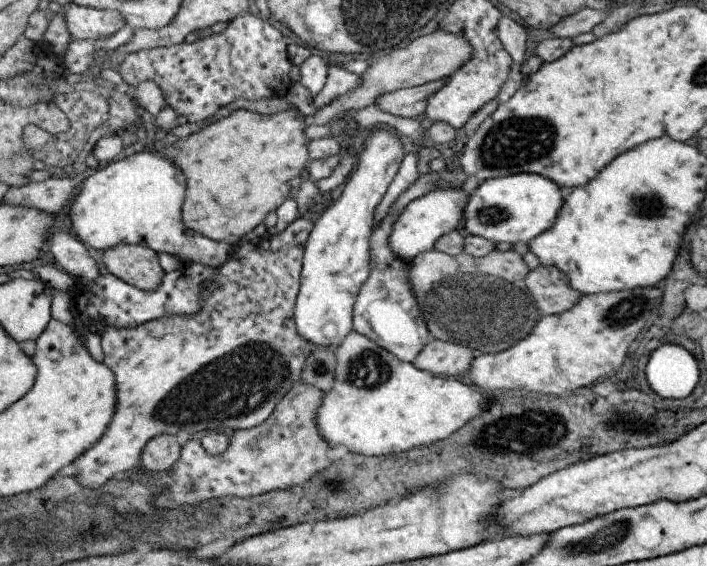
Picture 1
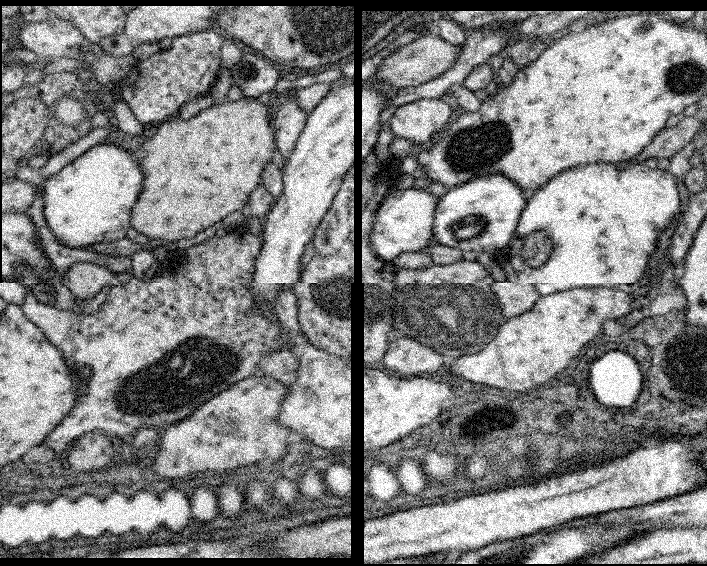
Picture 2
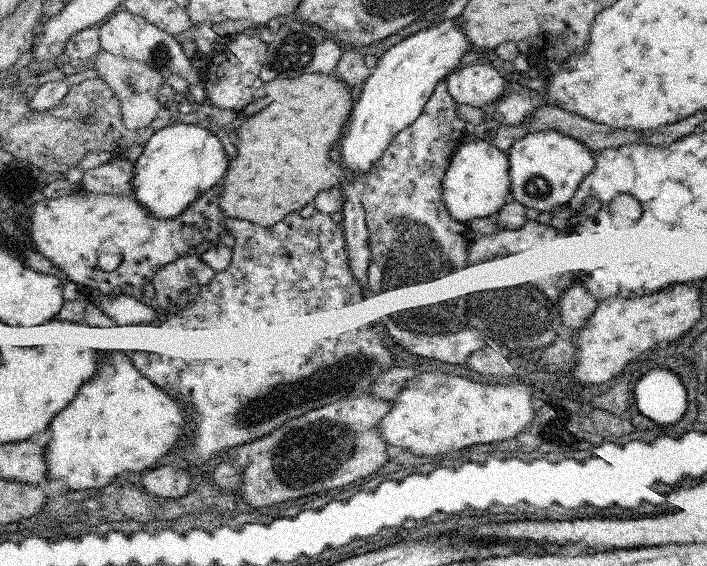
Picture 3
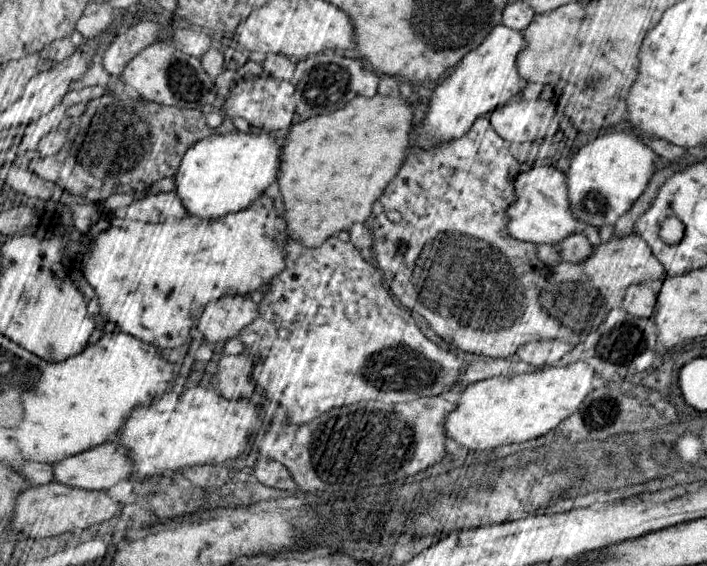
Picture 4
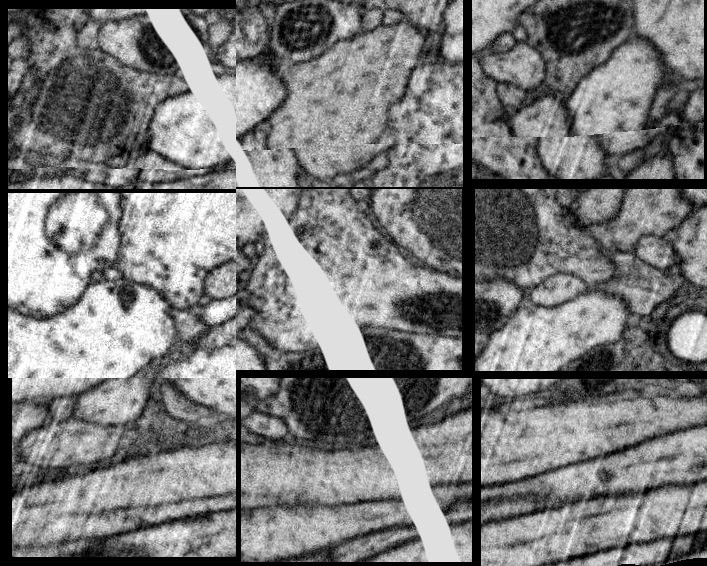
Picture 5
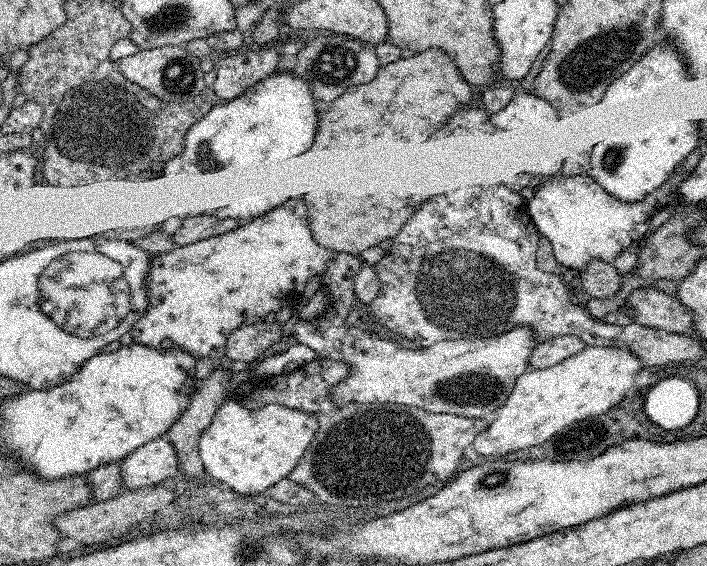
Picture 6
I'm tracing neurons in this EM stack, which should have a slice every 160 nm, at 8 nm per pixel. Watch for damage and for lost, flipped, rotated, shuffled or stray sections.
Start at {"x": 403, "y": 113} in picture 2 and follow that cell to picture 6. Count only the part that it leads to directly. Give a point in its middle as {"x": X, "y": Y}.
{"x": 525, "y": 115}

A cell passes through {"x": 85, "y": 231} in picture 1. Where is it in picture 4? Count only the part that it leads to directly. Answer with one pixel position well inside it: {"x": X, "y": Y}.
{"x": 228, "y": 173}

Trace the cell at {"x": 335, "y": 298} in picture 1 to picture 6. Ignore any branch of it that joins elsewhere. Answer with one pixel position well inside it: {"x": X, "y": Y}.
{"x": 523, "y": 22}

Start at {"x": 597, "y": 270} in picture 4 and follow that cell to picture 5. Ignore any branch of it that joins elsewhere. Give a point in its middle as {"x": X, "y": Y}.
{"x": 654, "y": 201}

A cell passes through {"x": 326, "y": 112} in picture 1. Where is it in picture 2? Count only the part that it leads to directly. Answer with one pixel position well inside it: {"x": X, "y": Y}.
{"x": 428, "y": 57}

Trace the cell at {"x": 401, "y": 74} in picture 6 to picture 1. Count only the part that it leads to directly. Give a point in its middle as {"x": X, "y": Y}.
{"x": 241, "y": 170}

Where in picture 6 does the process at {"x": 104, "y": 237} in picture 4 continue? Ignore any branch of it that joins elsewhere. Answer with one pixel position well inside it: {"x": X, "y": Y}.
{"x": 201, "y": 292}

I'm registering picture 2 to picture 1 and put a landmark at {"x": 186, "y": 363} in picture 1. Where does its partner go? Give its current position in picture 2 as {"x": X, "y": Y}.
{"x": 120, "y": 357}

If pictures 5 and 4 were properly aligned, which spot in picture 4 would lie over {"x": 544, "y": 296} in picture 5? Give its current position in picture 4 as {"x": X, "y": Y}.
{"x": 542, "y": 353}

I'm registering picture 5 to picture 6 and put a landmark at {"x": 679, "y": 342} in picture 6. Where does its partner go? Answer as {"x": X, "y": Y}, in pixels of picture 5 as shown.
{"x": 692, "y": 282}

